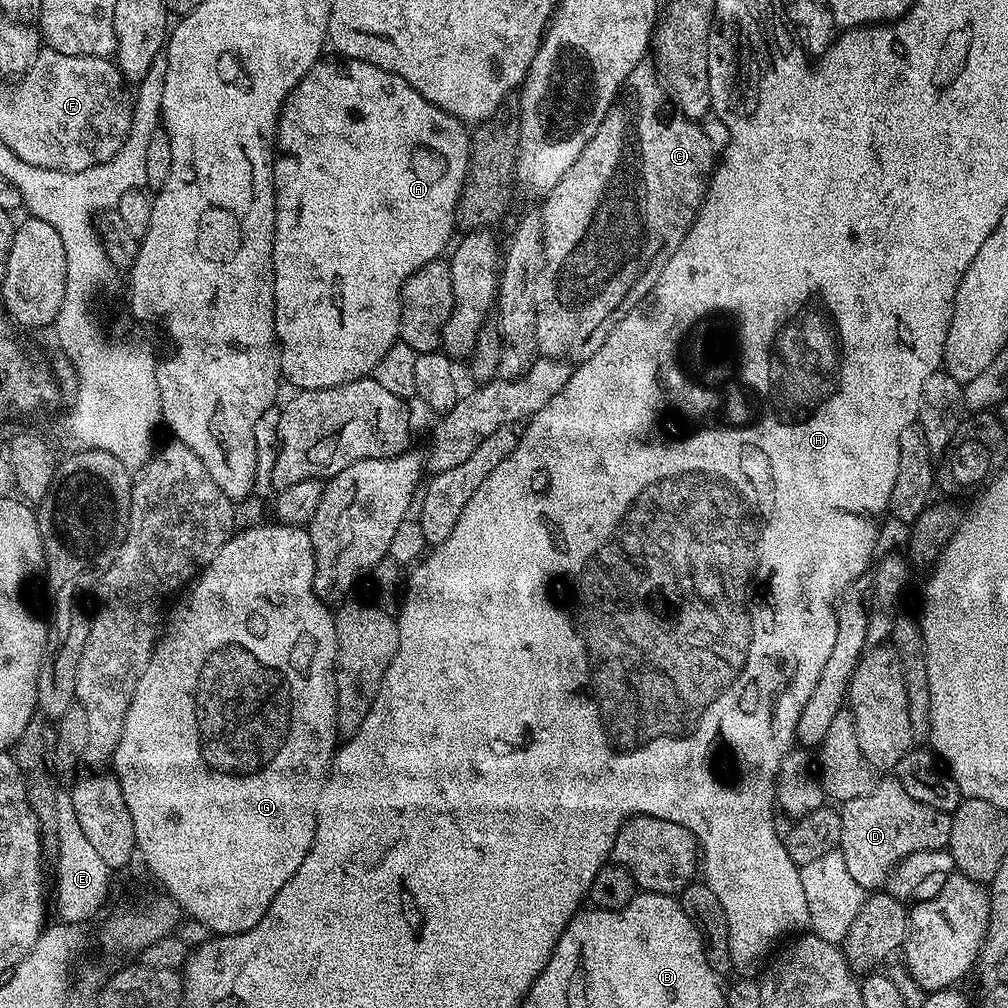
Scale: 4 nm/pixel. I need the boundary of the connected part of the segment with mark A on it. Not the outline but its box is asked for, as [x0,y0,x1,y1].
[274,58,470,389]

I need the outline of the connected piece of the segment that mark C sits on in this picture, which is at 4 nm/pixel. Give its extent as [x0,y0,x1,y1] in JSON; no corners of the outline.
[534,62,714,362]

